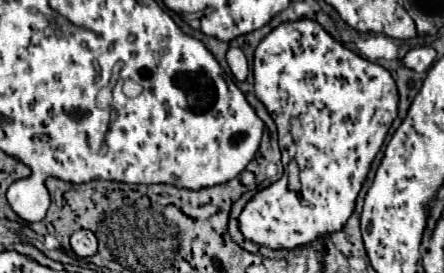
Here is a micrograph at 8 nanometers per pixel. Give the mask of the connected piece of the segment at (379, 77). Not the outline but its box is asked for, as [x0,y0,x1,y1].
[239,18,397,250]

